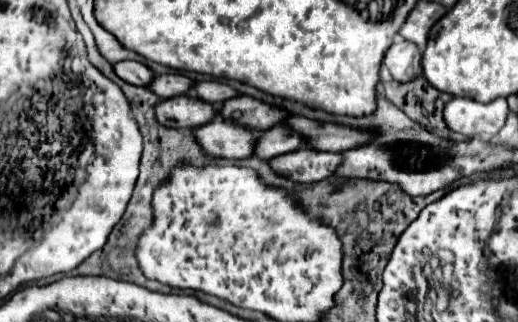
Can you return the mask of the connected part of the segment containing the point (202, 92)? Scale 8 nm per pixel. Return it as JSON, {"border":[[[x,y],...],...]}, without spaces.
{"border":[[[216,80],[196,82],[192,86],[192,90],[194,90],[192,94],[196,94],[196,98],[202,98],[204,102],[210,102],[214,108],[218,108],[224,100],[236,96],[236,92],[228,84],[222,84],[222,82],[216,82]]]}

